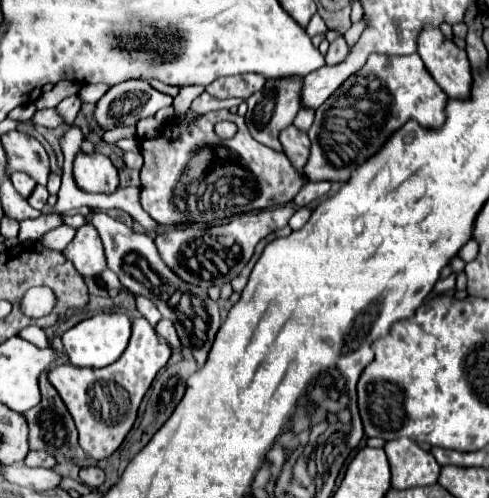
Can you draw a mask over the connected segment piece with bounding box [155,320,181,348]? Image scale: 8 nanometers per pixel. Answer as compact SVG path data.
M161 320L161 322L155 326L155 330L157 330L157 334L159 334L159 336L163 336L163 338L169 342L169 346L171 346L171 348L181 346L181 342L179 342L179 338L177 338L177 330L175 330L173 322L169 322L169 320Z

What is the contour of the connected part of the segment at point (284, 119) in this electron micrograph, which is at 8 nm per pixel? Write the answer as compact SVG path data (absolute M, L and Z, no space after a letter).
M269 78L265 82L265 86L247 100L249 110L245 114L245 120L247 120L251 136L257 142L261 142L273 150L281 150L277 136L285 126L289 126L293 122L295 114L301 108L301 82L303 82L303 78Z

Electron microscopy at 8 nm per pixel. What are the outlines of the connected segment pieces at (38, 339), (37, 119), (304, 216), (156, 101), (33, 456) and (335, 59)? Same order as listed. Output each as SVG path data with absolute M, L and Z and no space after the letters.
M39 326L23 328L23 330L19 332L19 336L25 338L25 340L29 340L29 342L33 342L33 344L37 344L37 346L41 346L41 348L47 346L47 334L45 334L45 330L39 328Z
M55 108L37 110L31 120L33 120L35 126L47 126L47 128L57 128L57 126L61 124L61 118L59 118L59 114L55 112Z
M299 208L299 210L293 214L293 218L289 220L289 226L291 226L293 230L299 230L299 228L311 218L311 214L313 214L313 208Z
M127 80L105 92L105 96L95 104L93 118L103 130L135 126L139 120L151 116L163 106L169 106L171 102L171 96L161 94L147 80Z
M31 450L25 458L25 464L27 466L43 466L43 468L53 468L57 460L53 456L49 456L47 452L41 452L41 450Z
M339 36L339 38L335 38L335 40L331 42L325 60L327 60L327 64L339 64L339 62L343 62L343 60L347 58L347 54L349 54L347 42L345 42L343 36Z

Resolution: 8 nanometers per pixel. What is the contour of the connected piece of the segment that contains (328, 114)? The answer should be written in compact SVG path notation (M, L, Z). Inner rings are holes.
M371 54L367 64L357 74L353 74L343 86L339 86L339 90L315 110L315 122L309 130L311 158L303 168L305 178L311 182L347 182L351 178L351 172L357 170L357 166L361 166L365 160L375 156L383 148L385 140L407 120L417 120L425 128L441 128L445 124L445 102L449 102L449 96L433 80L419 54L391 58L383 54Z

